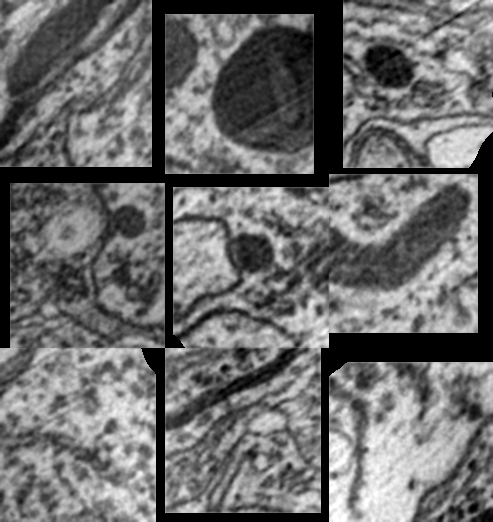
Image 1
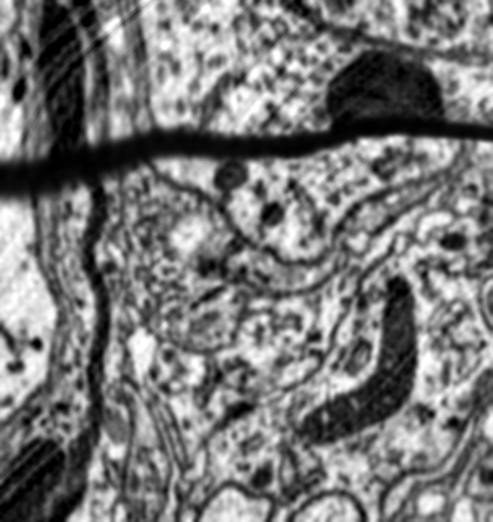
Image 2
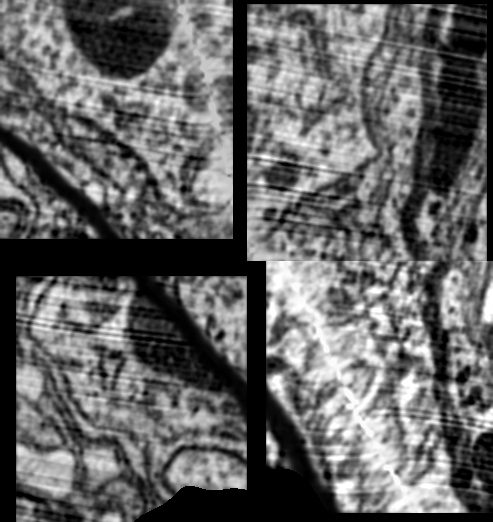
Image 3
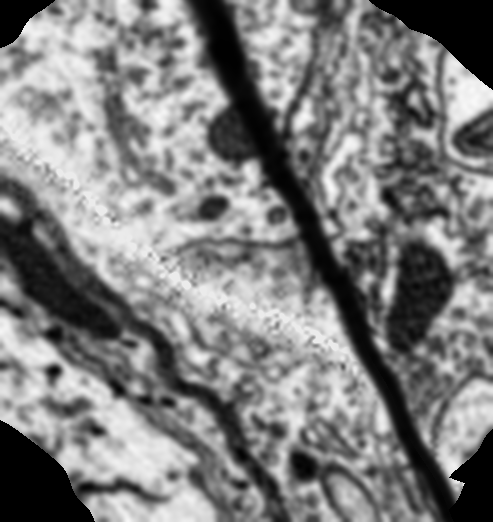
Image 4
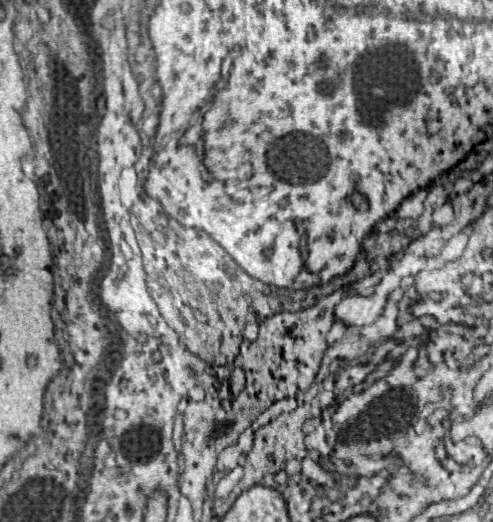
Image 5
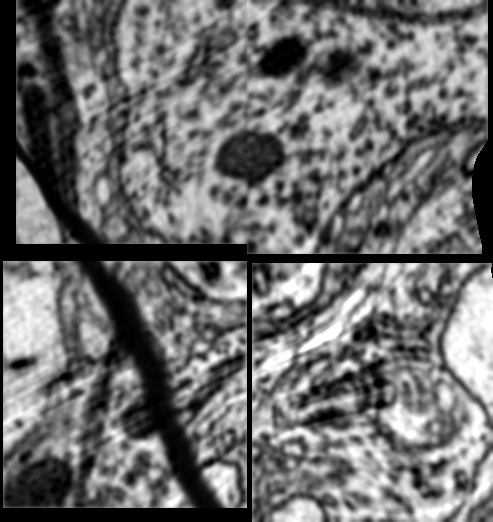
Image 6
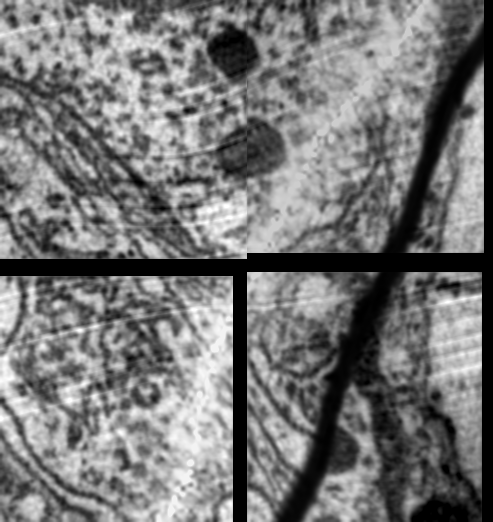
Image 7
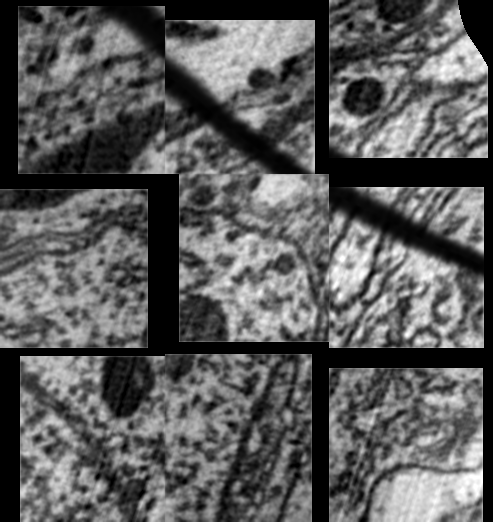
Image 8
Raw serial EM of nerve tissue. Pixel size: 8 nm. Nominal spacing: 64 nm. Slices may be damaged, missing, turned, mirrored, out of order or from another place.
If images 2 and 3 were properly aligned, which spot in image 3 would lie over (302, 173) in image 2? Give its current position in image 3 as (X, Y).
(199, 128)

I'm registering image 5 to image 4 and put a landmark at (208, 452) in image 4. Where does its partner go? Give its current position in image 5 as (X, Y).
(73, 364)

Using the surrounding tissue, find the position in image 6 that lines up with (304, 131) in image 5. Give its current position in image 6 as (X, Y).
(247, 131)

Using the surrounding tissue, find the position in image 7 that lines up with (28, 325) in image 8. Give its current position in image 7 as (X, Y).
(313, 7)

